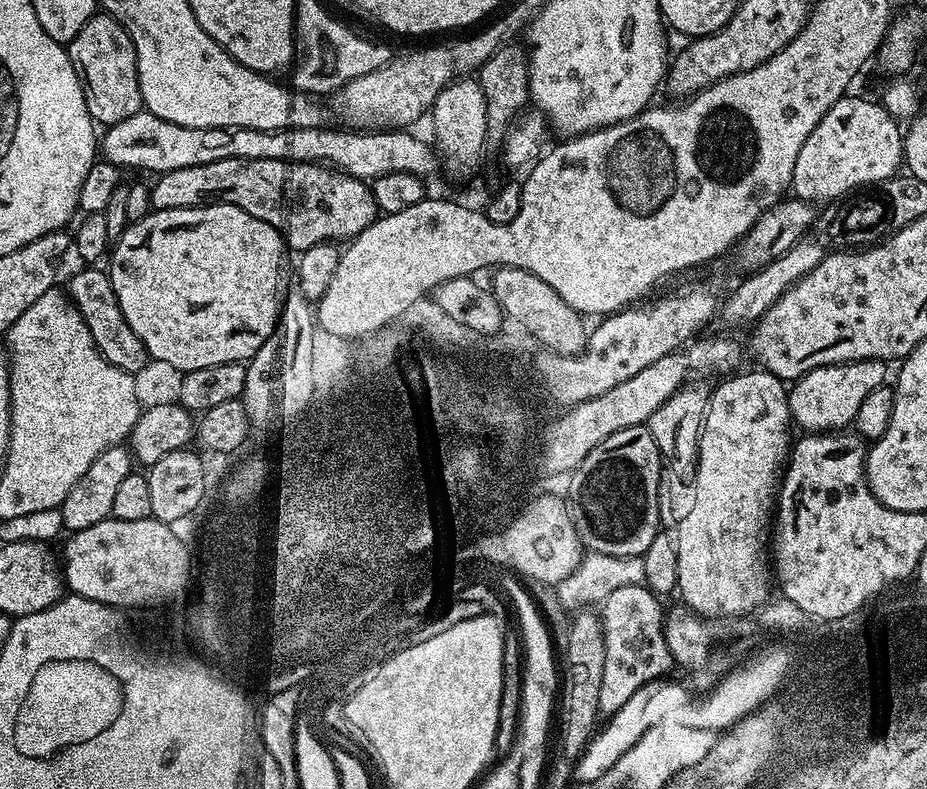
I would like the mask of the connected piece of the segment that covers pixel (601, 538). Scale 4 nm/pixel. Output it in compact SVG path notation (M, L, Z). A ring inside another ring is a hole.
M644 426L622 429L604 440L594 460L597 464L581 478L576 497L570 500L571 518L583 547L589 553L597 552L600 558L643 557L662 528L659 512L662 457L654 438Z

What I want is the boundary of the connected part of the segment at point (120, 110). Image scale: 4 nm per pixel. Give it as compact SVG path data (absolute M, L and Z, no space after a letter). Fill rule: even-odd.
M97 14L90 17L67 49L76 76L84 88L86 110L97 125L111 126L141 112L144 99L138 82L136 47L128 31L113 16Z

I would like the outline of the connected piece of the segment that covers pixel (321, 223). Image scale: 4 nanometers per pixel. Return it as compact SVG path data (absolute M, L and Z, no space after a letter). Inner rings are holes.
M223 160L165 172L157 180L160 181L150 188L153 209L199 208L206 204L238 206L246 210L246 214L274 226L274 230L278 230L284 237L285 245L291 251L293 248L293 253L296 254L336 242L334 240L351 241L378 219L376 200L365 181L357 180L355 176L320 162L293 164L287 160Z

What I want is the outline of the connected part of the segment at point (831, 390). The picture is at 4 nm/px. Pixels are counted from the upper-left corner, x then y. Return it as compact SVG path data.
M853 360L850 364L831 364L828 368L816 368L813 372L807 372L791 385L788 392L788 415L791 423L796 424L808 434L836 434L844 428L860 412L860 407L868 400L871 392L876 392L880 388L880 383L884 380L883 360Z

